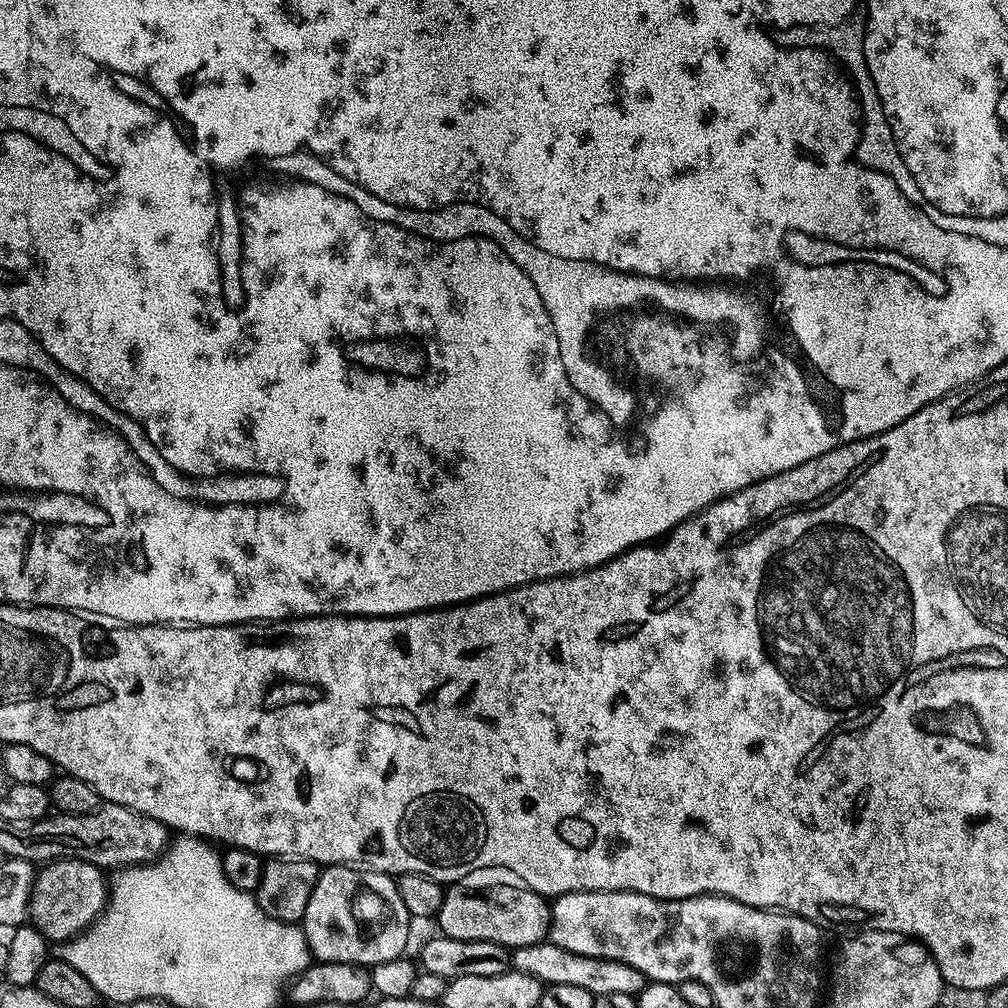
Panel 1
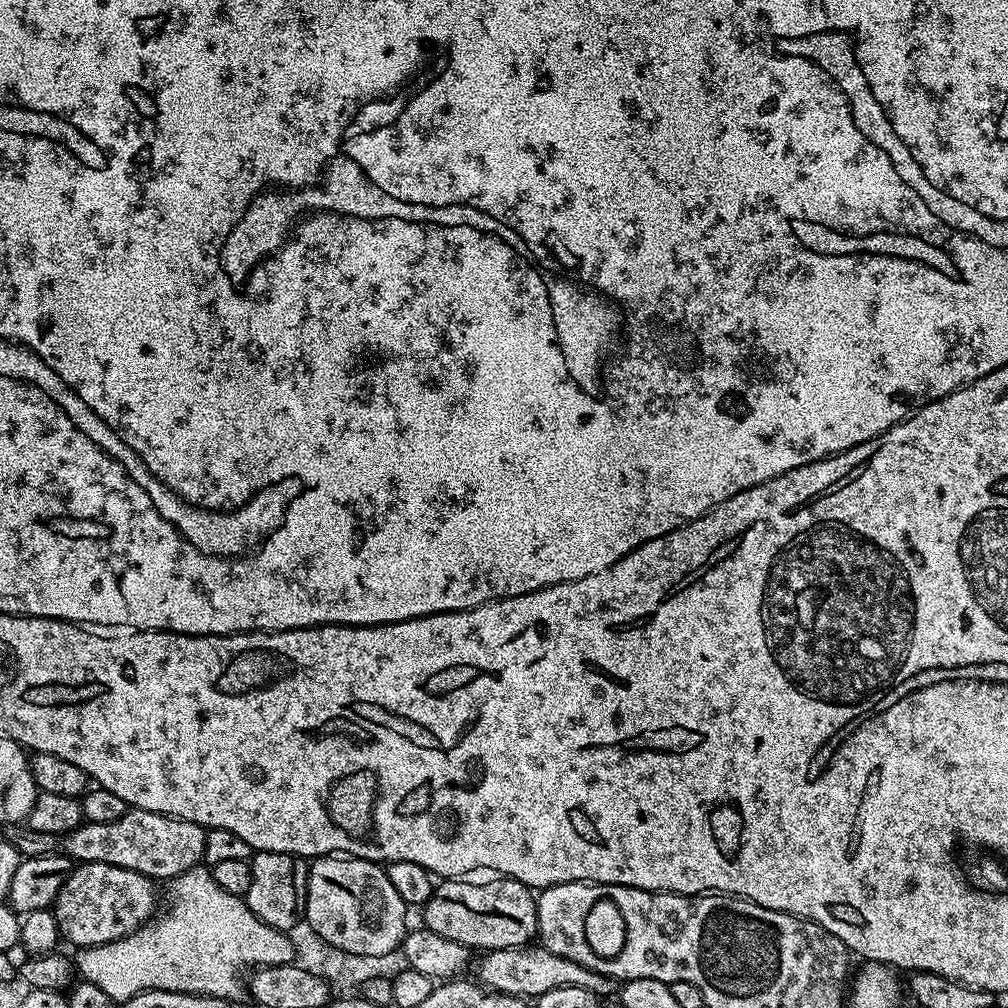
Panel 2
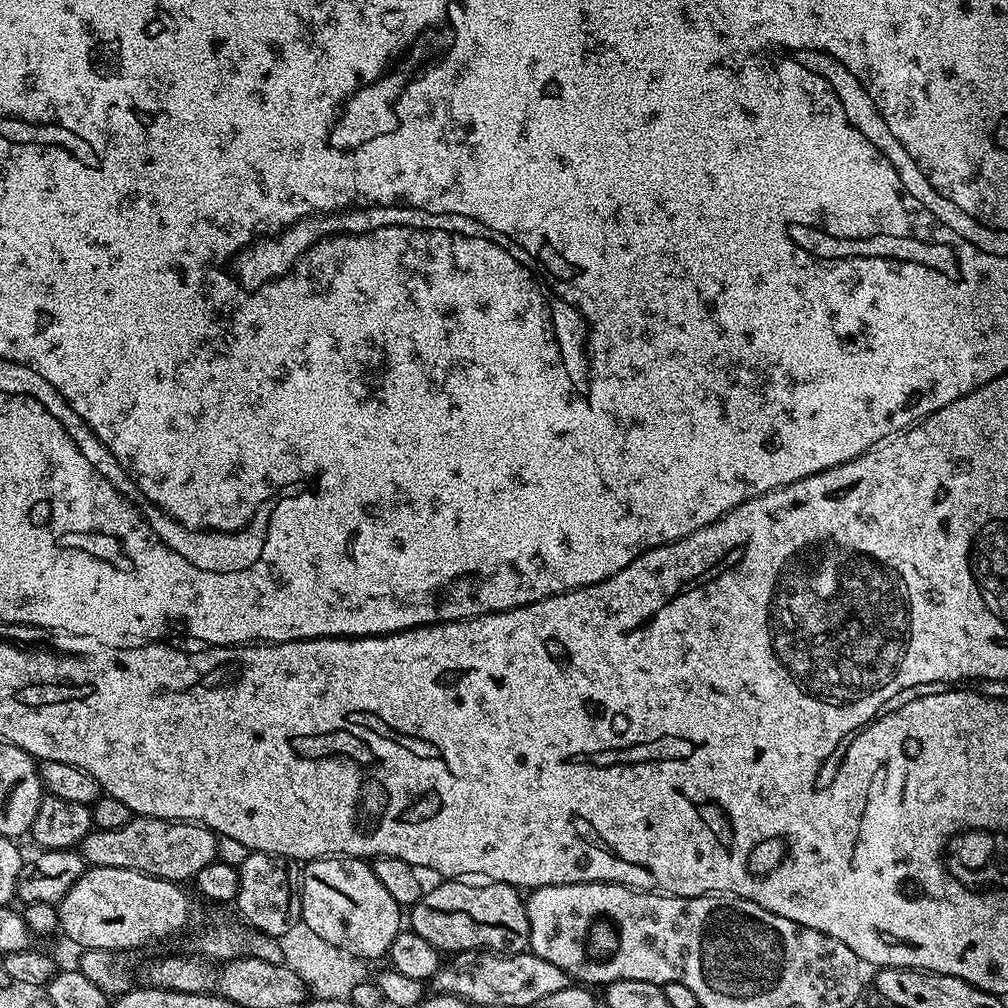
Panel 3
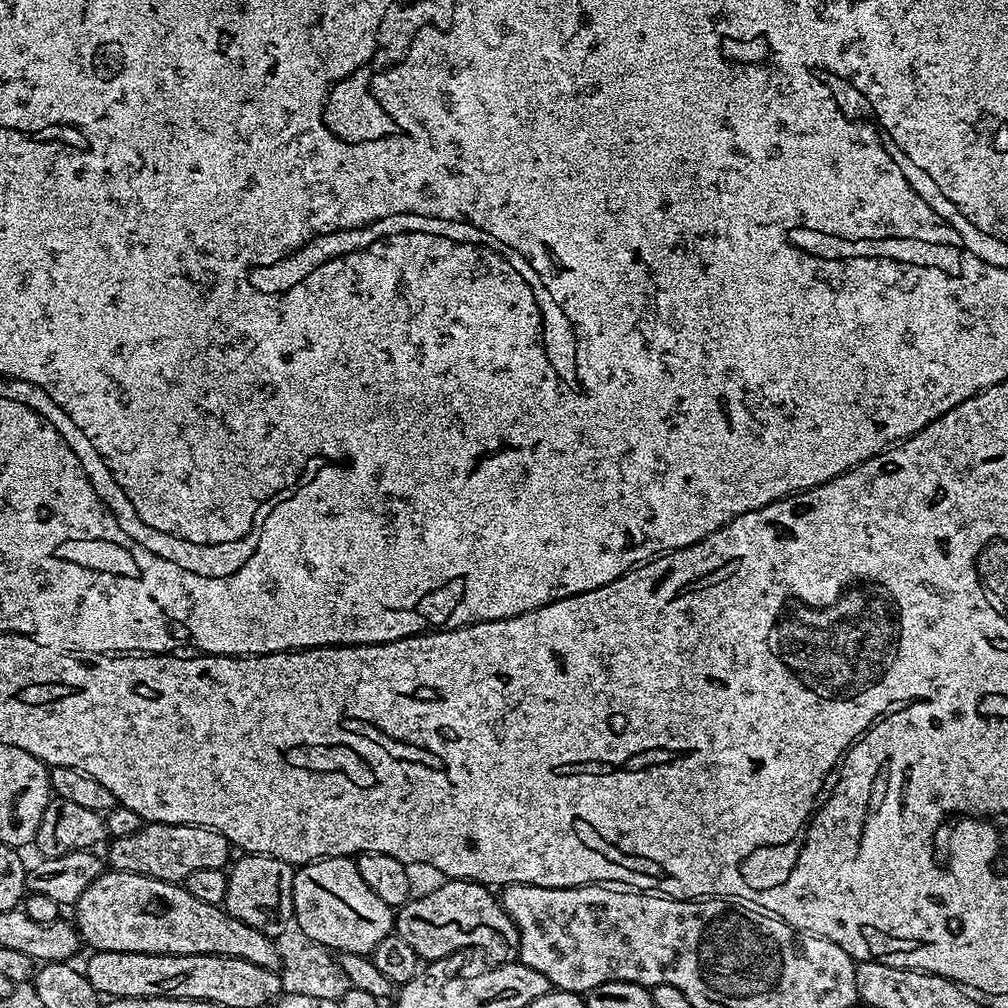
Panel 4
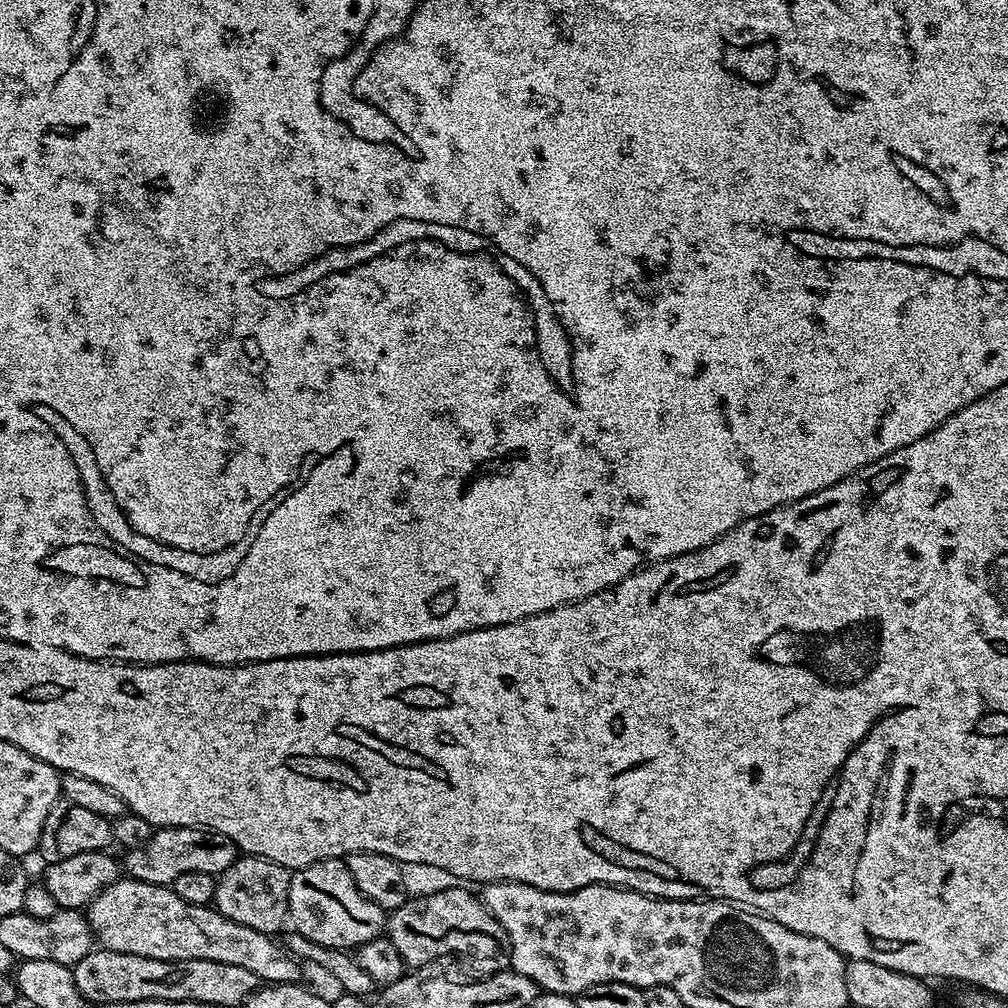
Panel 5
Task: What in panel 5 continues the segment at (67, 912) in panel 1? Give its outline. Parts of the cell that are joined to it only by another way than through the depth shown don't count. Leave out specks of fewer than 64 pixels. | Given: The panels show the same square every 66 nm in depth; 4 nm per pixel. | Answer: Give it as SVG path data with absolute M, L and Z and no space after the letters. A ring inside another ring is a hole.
M121 878L115 880L110 886L106 886L92 899L92 903L86 909L88 917L88 925L92 928L92 935L98 941L101 949L110 952L121 952L122 954L134 954L142 958L158 958L159 960L213 960L214 962L226 962L230 966L243 966L245 970L250 970L250 974L254 974L265 985L269 984L294 984L301 979L302 968L298 963L297 957L288 951L283 943L275 944L273 937L267 932L259 932L250 926L242 926L242 922L234 922L230 918L226 918L222 913L217 912L215 907L207 904L187 904L182 902L182 898L178 898L178 894L174 894L171 887L162 884L147 884L141 880L131 878Z

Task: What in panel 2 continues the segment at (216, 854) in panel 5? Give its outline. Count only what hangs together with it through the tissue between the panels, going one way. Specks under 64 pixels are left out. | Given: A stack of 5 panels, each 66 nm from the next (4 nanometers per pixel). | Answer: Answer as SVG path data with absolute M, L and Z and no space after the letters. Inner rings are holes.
M132 808L125 810L122 818L114 822L89 820L80 823L73 832L63 833L62 852L76 862L102 862L131 872L141 872L156 882L166 882L173 876L179 876L185 868L197 867L203 861L200 859L204 856L204 836L205 829L189 820Z

